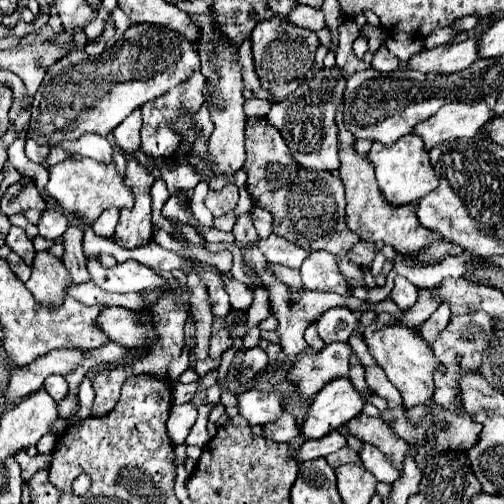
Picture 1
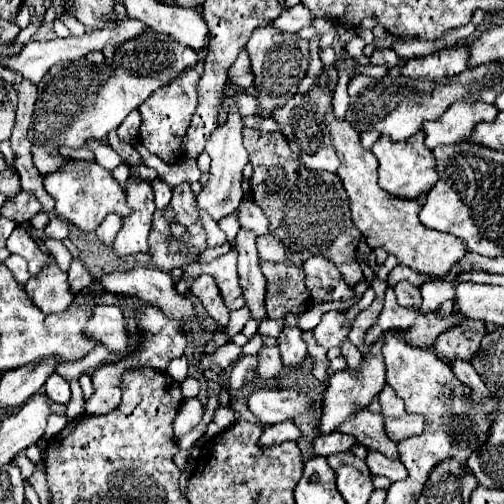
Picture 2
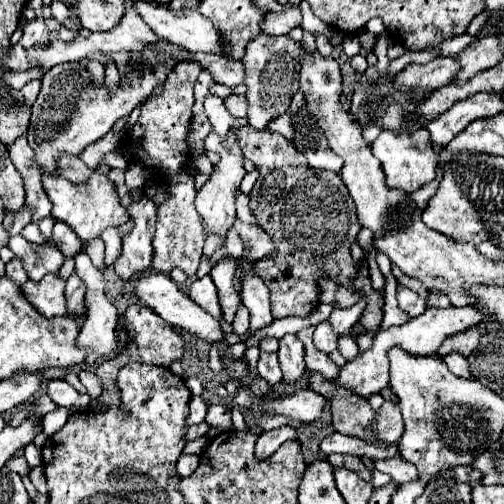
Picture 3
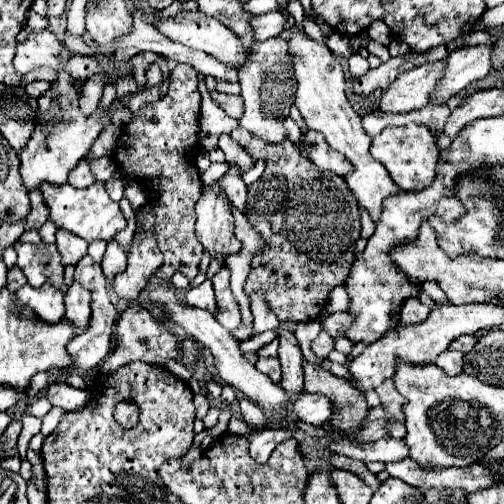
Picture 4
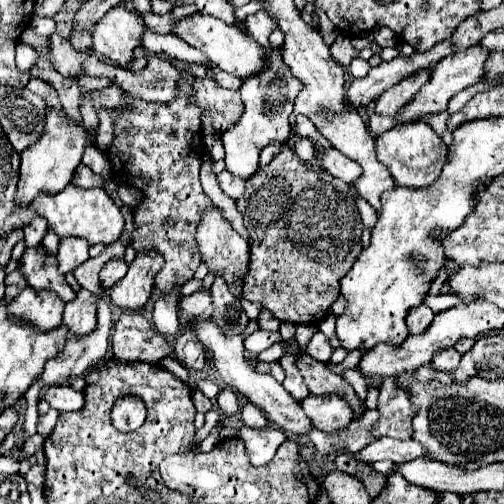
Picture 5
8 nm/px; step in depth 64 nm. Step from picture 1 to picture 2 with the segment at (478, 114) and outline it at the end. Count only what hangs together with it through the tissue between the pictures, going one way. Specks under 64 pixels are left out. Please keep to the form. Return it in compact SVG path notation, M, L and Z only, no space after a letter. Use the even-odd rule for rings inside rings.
M456 100L438 120L424 122L426 146L432 150L442 144L456 144L468 138L468 132L482 120L492 122L498 110L494 104L486 104L484 100Z

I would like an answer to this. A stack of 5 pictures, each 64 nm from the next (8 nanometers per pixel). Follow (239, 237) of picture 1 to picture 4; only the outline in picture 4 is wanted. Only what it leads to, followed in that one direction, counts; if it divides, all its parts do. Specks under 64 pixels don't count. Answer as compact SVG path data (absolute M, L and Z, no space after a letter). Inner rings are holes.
M256 292L256 296L250 296L252 302L252 314L254 314L254 332L264 332L264 330L276 330L278 328L278 318L272 314L268 304L264 304L264 296Z

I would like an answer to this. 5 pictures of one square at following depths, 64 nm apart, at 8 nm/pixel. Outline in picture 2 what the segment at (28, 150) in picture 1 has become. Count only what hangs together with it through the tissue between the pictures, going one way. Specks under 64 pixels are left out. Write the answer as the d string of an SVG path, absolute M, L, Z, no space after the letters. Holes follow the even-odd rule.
M32 144L31 150L34 165L42 175L53 173L72 160L72 158L61 156L56 148Z

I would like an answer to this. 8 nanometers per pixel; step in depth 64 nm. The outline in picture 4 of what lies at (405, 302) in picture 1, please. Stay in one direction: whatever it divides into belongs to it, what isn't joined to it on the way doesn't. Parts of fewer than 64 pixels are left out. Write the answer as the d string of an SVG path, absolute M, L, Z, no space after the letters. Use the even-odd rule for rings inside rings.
M408 300L408 304L404 304L402 308L402 324L418 324L418 322L424 322L430 314L430 308L424 306L420 300Z

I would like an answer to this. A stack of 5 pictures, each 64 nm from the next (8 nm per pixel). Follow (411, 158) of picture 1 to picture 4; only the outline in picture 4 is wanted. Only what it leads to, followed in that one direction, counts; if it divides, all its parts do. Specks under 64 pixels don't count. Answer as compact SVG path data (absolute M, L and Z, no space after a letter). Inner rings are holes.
M406 124L400 128L386 128L372 140L372 156L380 160L390 172L392 180L408 192L424 190L432 184L436 176L436 164L440 162L440 150L436 146L436 136L424 124Z

